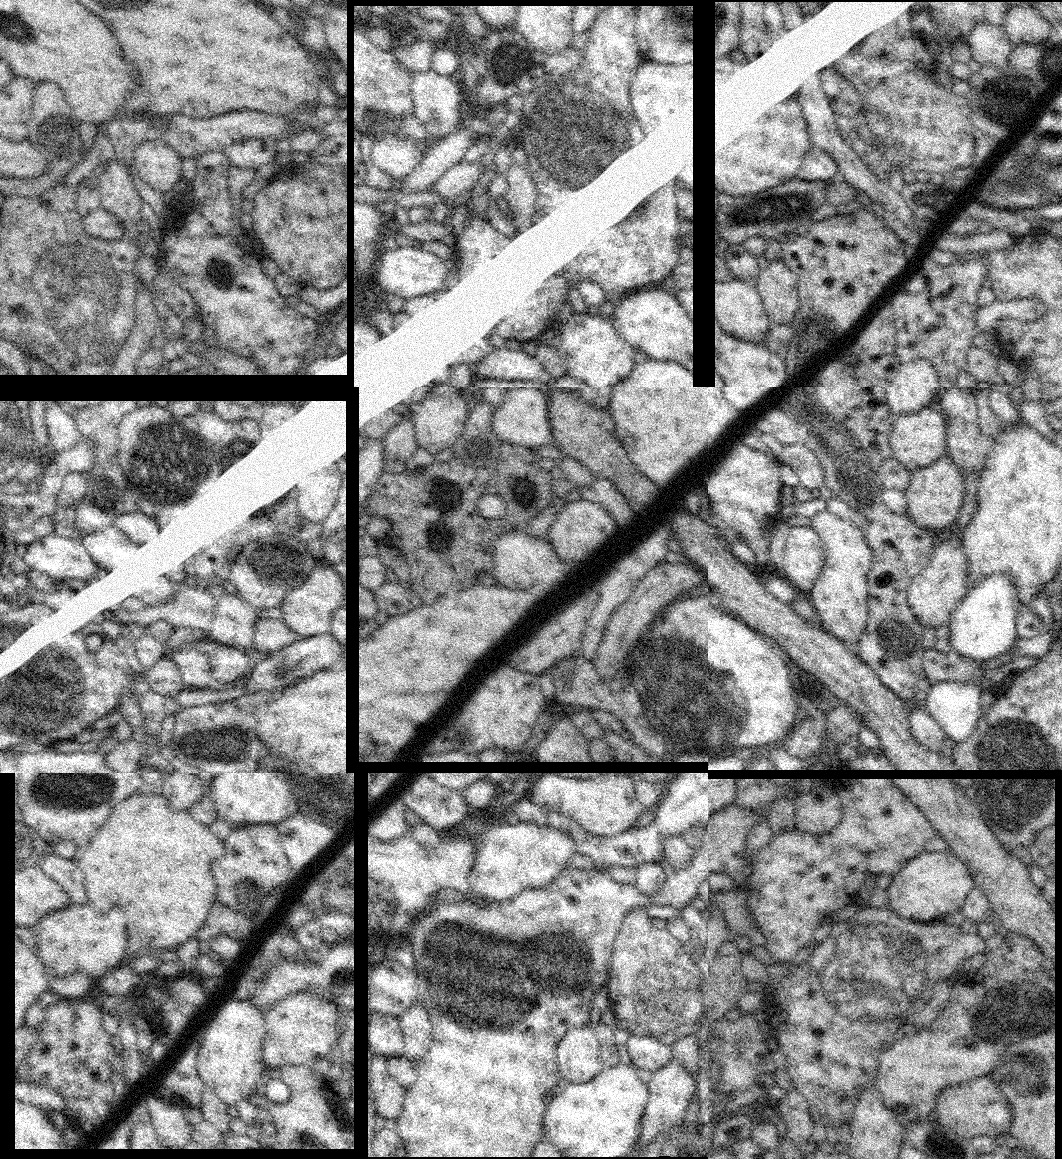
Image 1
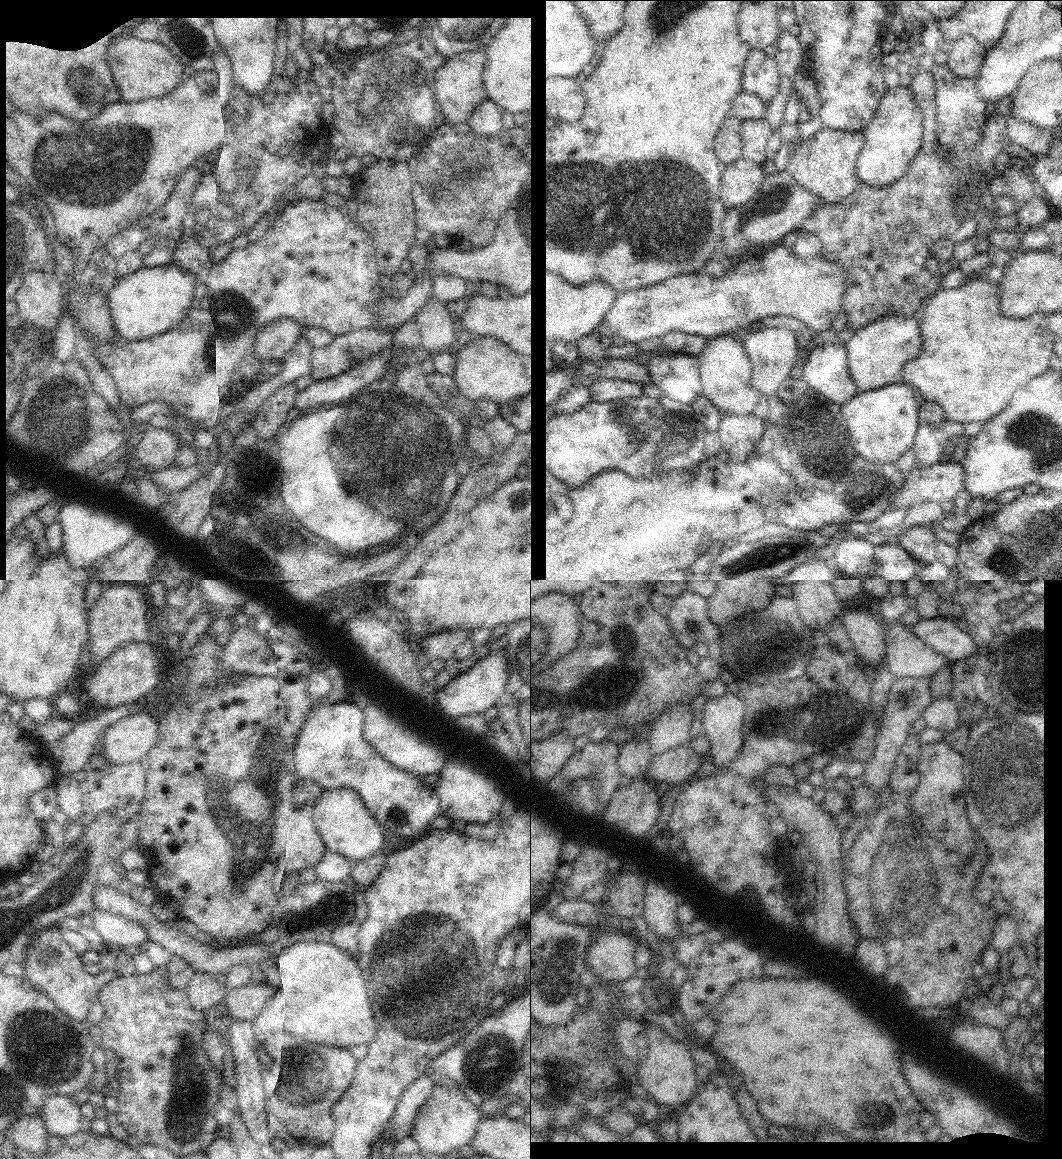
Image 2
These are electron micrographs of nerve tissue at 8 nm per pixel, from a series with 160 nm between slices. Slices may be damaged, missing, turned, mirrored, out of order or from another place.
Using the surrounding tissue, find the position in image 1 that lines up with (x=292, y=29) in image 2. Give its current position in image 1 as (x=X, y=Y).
(x=830, y=1124)

